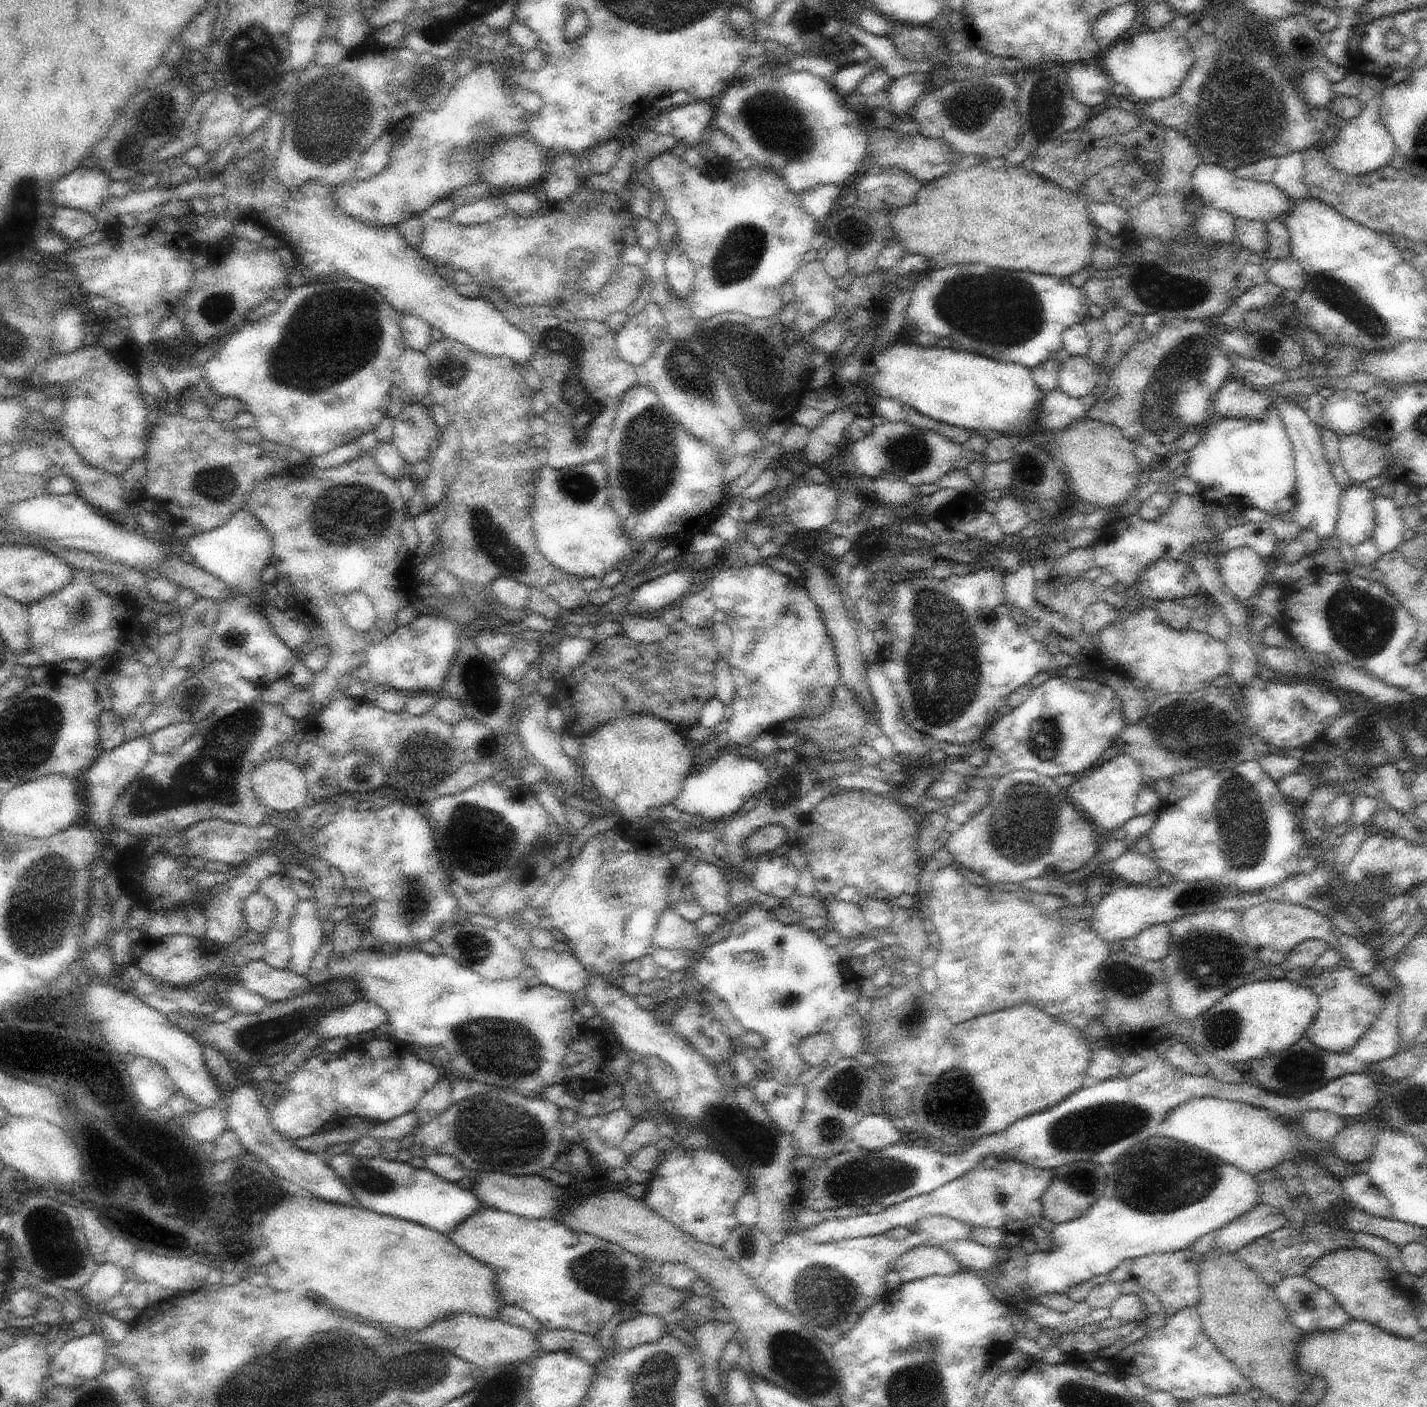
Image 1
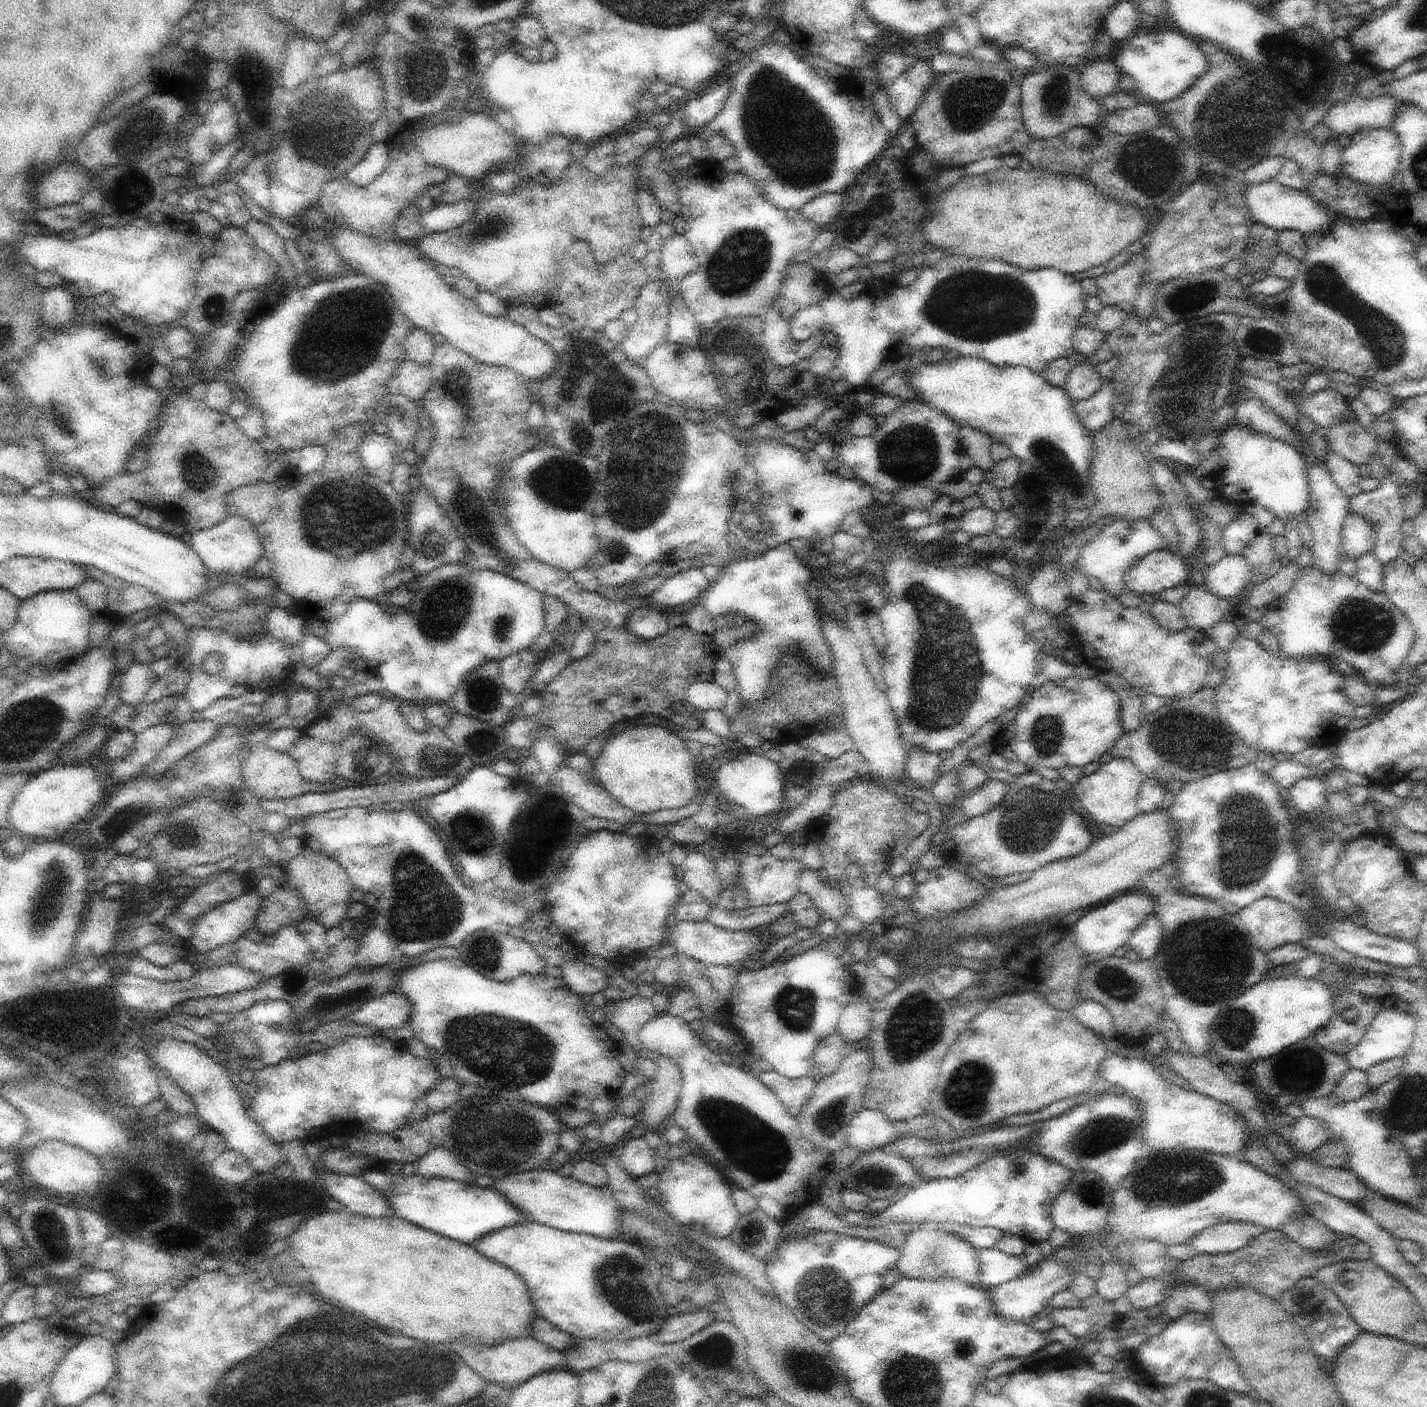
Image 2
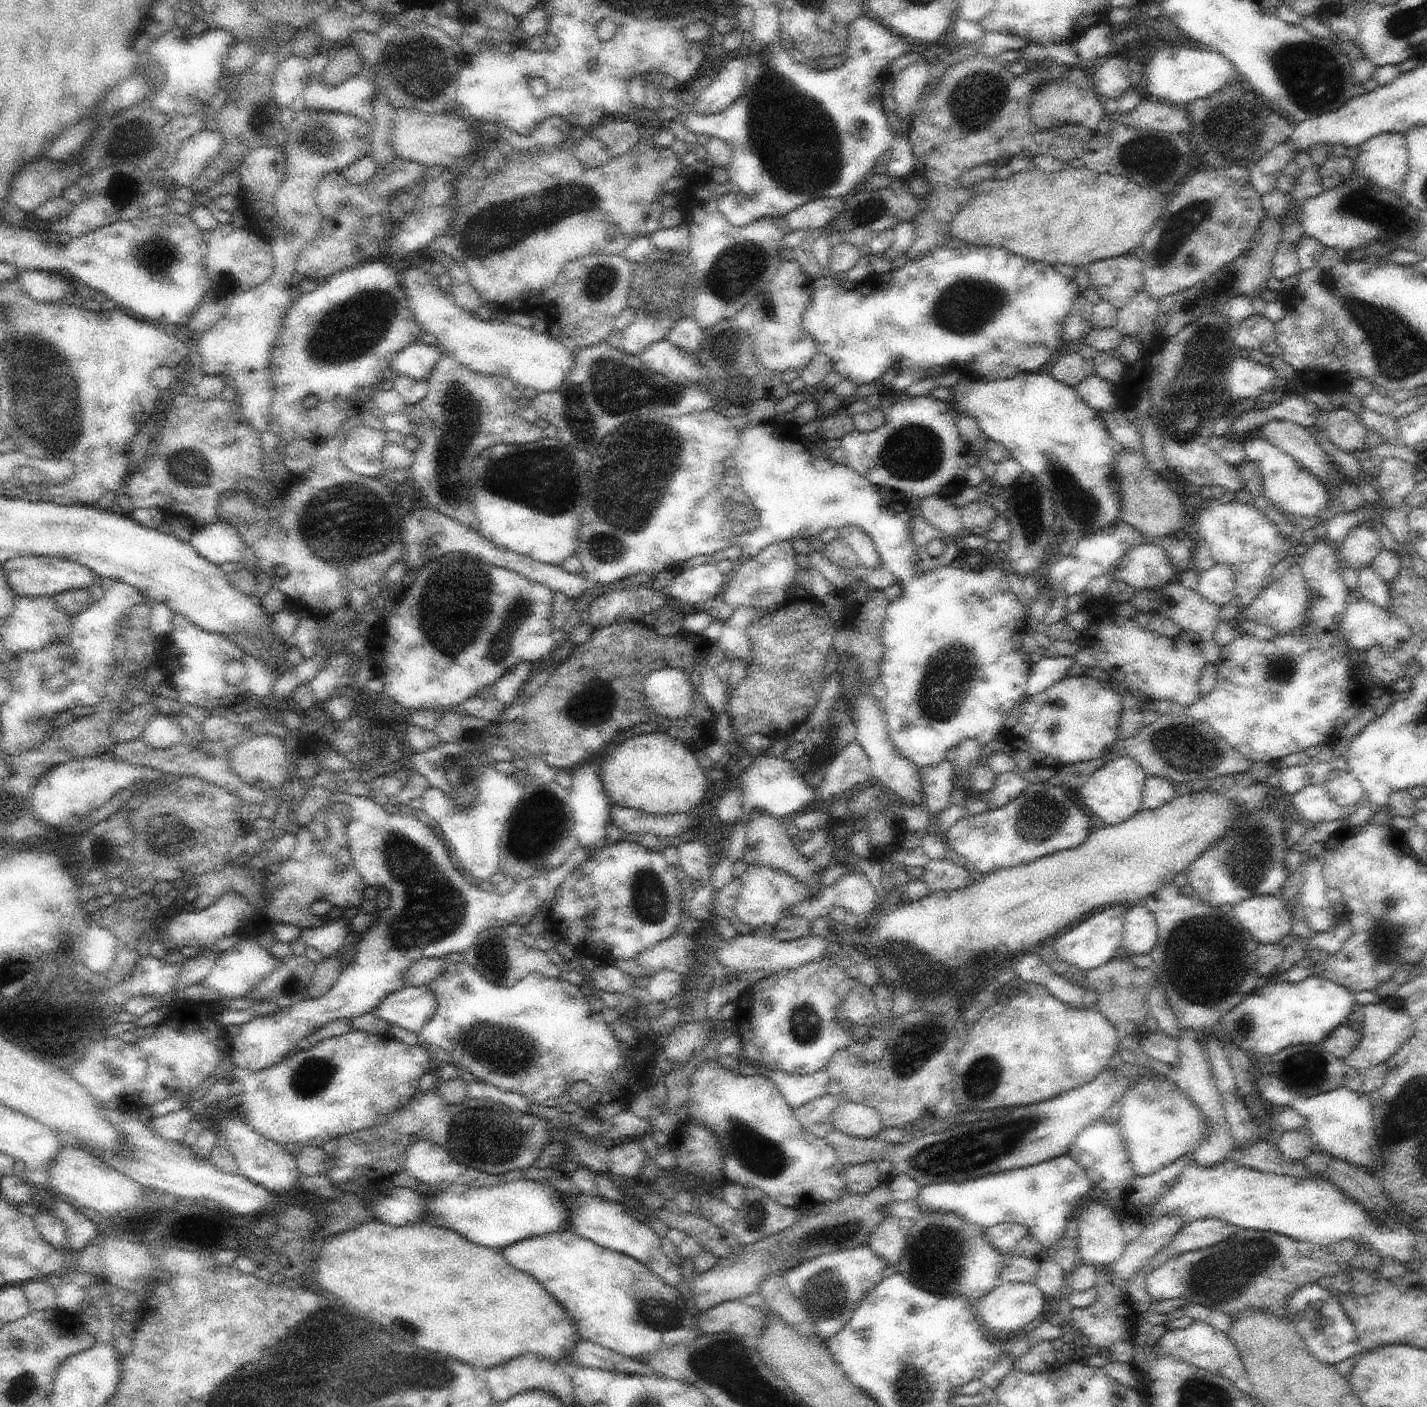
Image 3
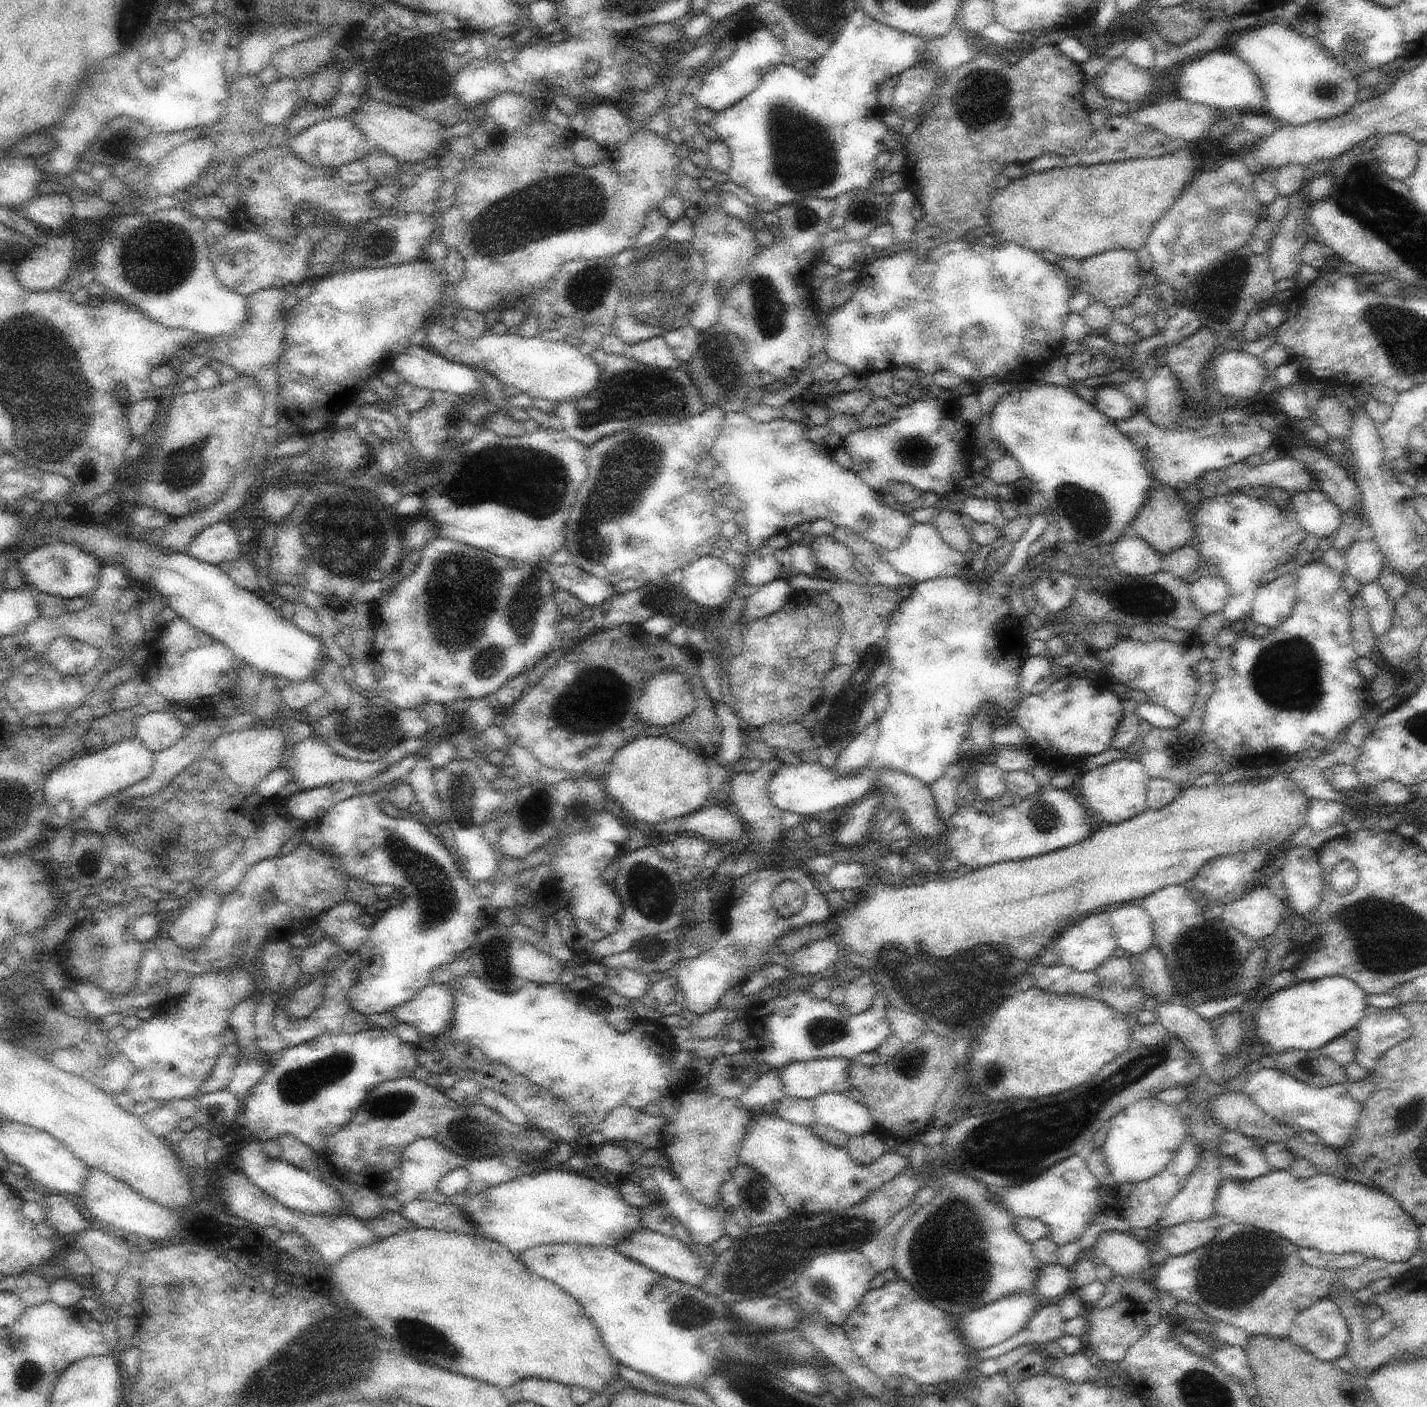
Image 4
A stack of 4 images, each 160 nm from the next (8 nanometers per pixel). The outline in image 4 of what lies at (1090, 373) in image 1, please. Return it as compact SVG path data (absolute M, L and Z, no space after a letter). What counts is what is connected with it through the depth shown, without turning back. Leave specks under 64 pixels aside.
M1103 385L1096 388L1096 399L1092 402L1109 420L1118 423L1128 420L1136 412L1141 412L1128 394L1113 385Z

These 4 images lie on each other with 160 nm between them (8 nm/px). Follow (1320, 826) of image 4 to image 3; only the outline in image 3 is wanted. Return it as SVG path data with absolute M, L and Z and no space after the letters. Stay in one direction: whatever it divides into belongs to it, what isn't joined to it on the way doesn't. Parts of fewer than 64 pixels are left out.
M1309 784L1290 798L1293 808L1302 814L1309 826L1338 820L1344 810L1329 793L1325 784Z

